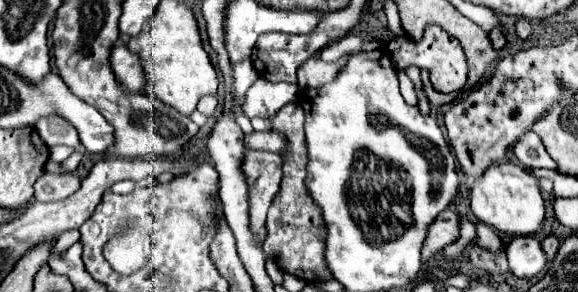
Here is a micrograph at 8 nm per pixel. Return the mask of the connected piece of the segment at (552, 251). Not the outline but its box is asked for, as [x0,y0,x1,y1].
[543,234,559,260]

